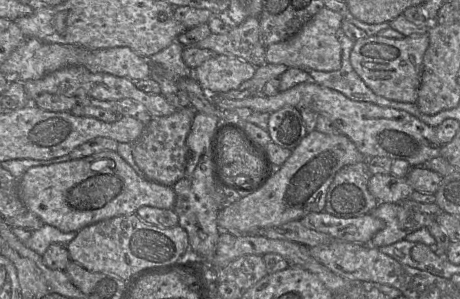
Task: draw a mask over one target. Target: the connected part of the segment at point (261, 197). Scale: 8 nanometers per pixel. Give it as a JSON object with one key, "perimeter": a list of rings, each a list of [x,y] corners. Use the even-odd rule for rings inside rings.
{"perimeter":[[[311,131],[292,150],[284,164],[274,168],[272,175],[262,187],[221,208],[217,225],[220,231],[235,235],[252,234],[262,229],[301,220],[311,212],[325,211],[327,191],[335,174],[343,166],[366,160],[347,136]]]}

